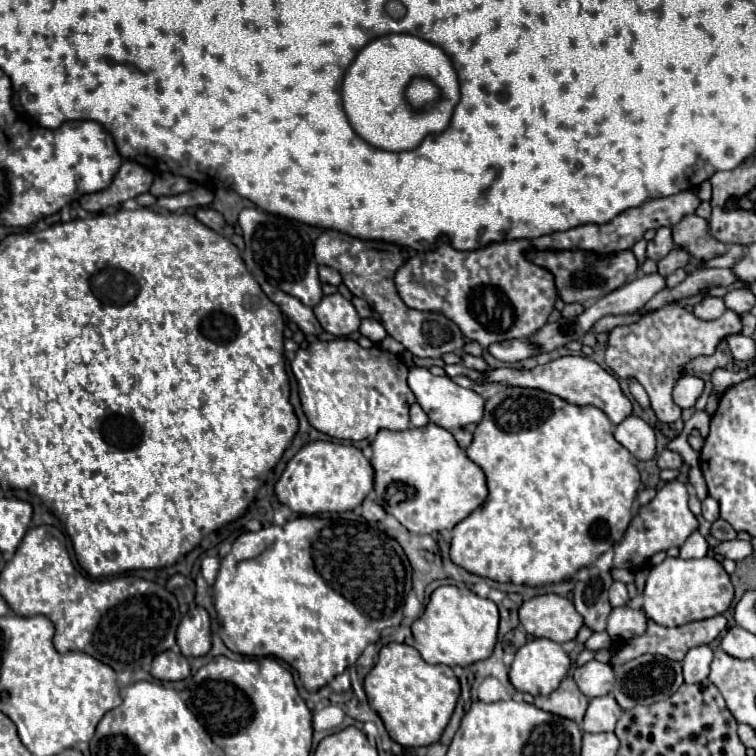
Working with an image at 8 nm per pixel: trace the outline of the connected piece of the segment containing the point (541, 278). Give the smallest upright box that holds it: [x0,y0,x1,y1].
[395,241,557,347]

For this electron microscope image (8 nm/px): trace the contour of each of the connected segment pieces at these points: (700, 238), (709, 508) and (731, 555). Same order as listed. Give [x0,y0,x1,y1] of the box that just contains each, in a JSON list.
[[673,215,725,261],[703,497,719,521],[715,539,753,561]]

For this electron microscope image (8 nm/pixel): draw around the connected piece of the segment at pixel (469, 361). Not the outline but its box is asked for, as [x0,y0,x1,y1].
[461,353,489,371]

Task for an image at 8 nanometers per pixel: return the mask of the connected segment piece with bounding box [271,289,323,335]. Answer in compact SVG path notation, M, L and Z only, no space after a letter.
M275 289L275 291L271 293L271 299L281 307L281 311L283 311L293 323L297 323L297 327L299 327L305 335L321 335L323 329L321 329L321 325L319 325L319 321L317 321L317 317L315 317L315 313L313 313L311 307L303 305L297 297L287 295L287 293L283 293L281 289Z

